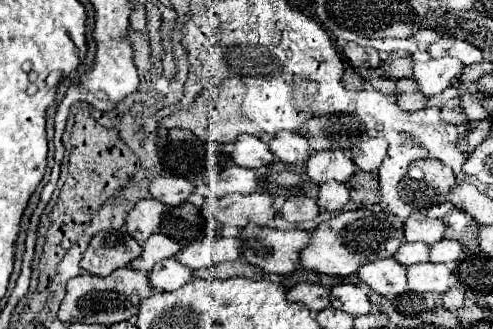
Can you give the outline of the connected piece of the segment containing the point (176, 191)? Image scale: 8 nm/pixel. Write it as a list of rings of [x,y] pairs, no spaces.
[[[157,176],[155,180],[151,180],[149,186],[149,194],[167,206],[183,204],[191,192],[193,192],[193,184],[179,176]]]

